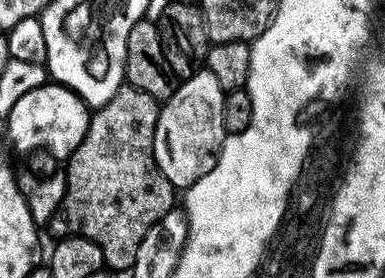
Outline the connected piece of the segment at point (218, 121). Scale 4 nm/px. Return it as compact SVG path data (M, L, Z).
M206 69L196 70L184 77L189 79L181 83L179 80L172 88L172 96L163 100L158 125L154 129L154 157L158 161L158 169L162 169L166 181L170 181L176 189L194 185L198 177L214 166L216 155L226 138L222 117L224 87L214 73Z

